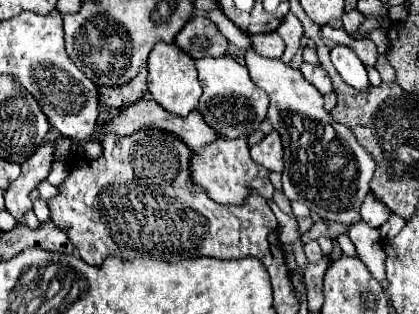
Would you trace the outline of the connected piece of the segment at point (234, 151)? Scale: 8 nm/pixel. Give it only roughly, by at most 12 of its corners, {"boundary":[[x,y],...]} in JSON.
{"boundary":[[246,137],[196,151],[192,177],[216,203],[240,205],[254,189],[270,199],[268,169]]}

